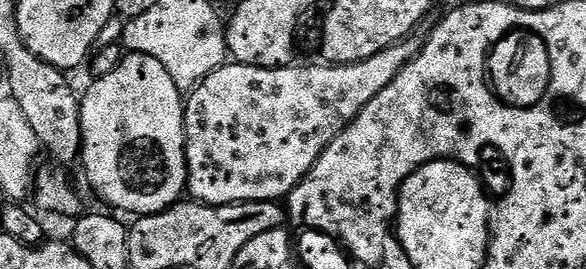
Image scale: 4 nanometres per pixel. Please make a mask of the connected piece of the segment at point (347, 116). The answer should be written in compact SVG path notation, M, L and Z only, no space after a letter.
M418 30L412 36L406 36L404 40L391 45L387 50L379 50L379 54L354 64L326 64L318 62L318 64L305 64L302 68L297 68L298 66L256 68L246 64L226 62L219 70L212 72L194 92L188 93L185 100L185 165L189 171L189 179L187 181L188 195L193 195L190 197L202 204L242 204L243 202L255 202L256 200L284 201L288 197L289 192L295 190L295 186L299 186L301 179L319 162L323 150L327 150L327 146L331 146L331 142L335 142L338 134L364 110L367 102L371 102L371 98L375 98L375 94L379 94L379 90L387 90L387 86L391 81L415 59L421 52L426 39L426 33Z

